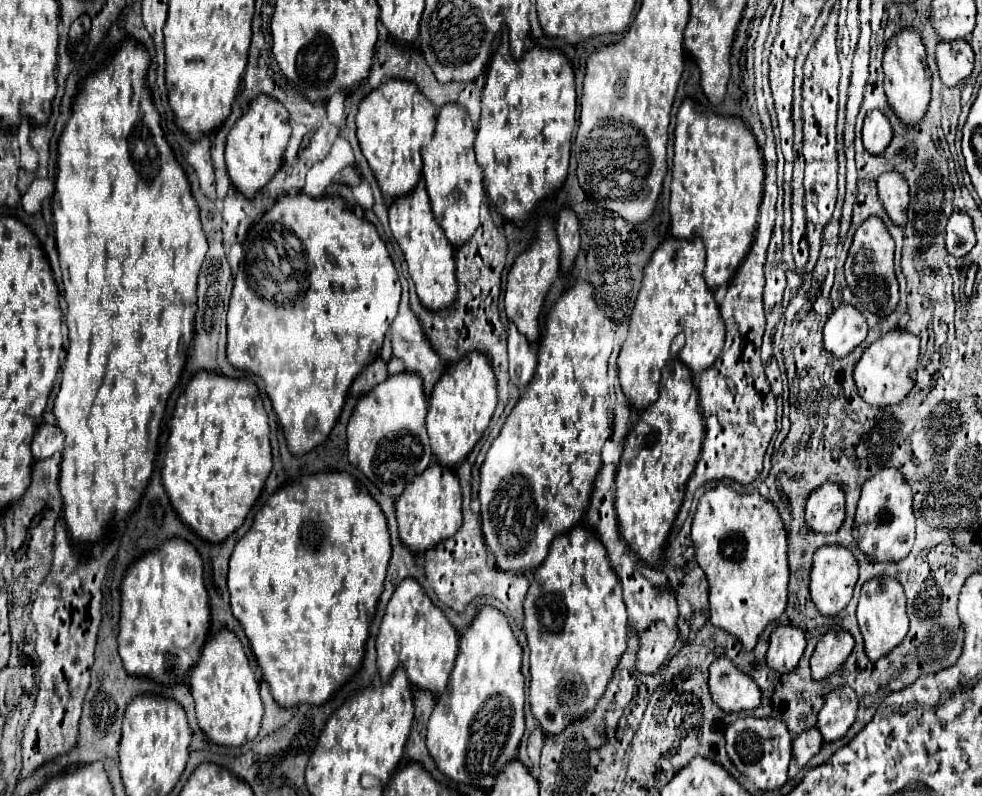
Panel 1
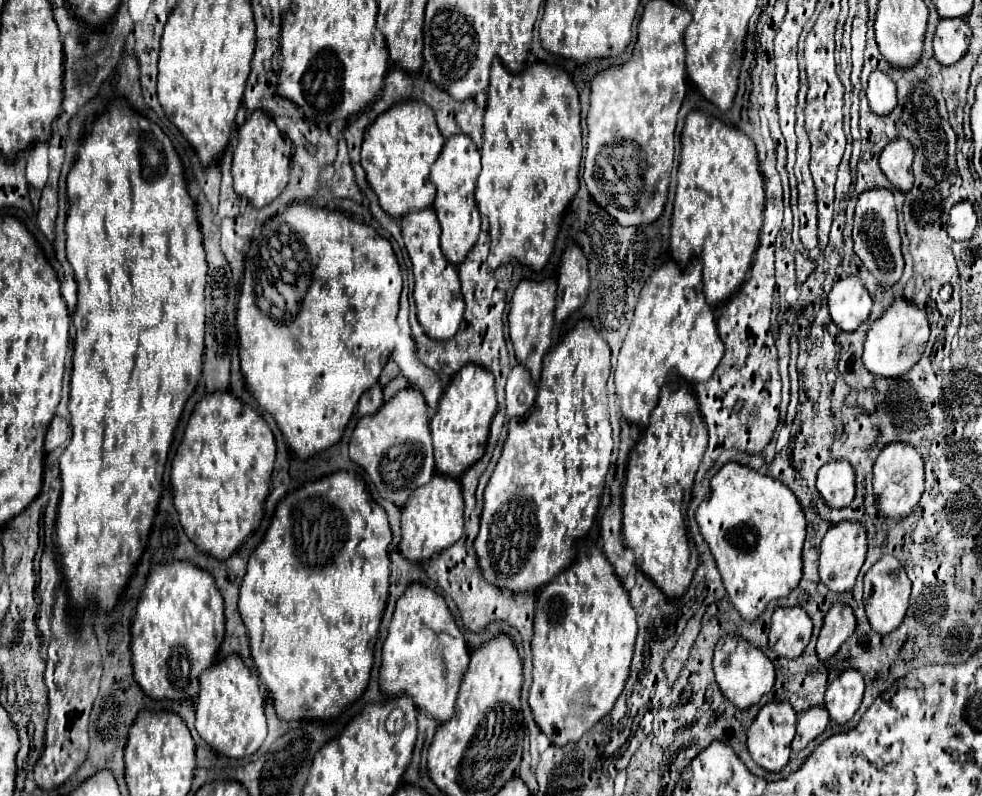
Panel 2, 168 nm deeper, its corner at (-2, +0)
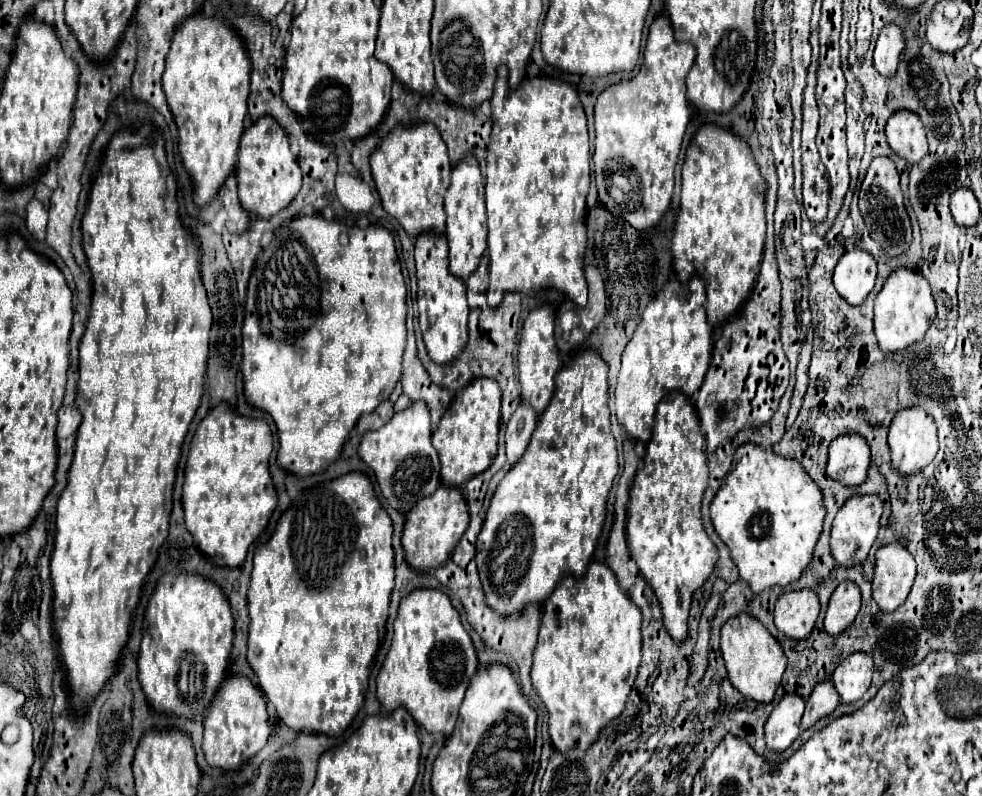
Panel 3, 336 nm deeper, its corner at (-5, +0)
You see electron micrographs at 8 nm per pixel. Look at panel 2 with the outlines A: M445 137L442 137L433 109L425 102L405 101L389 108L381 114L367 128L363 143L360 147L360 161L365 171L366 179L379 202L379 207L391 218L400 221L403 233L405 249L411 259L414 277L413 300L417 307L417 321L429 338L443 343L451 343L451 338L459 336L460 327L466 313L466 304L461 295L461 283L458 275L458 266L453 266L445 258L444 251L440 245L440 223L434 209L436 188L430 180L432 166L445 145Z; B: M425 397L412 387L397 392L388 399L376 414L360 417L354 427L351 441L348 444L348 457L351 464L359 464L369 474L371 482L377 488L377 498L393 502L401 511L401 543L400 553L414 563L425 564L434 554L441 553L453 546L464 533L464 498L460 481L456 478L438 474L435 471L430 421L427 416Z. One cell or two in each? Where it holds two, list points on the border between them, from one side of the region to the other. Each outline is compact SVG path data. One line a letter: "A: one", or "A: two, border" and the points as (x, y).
A: two, border (433, 207), (426, 206), (414, 209), (406, 213), (400, 220)
B: two, border (435, 472), (426, 483), (415, 489), (408, 496), (402, 508)

